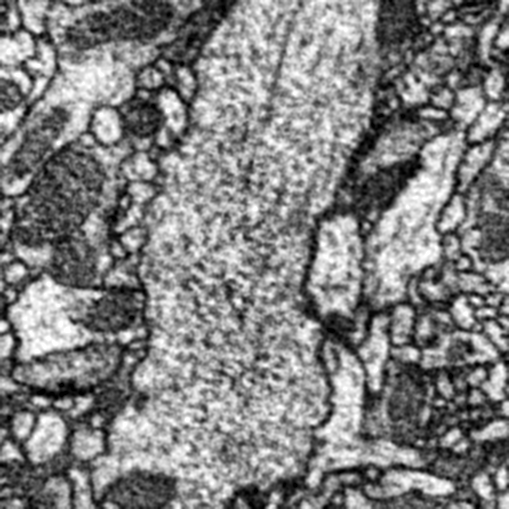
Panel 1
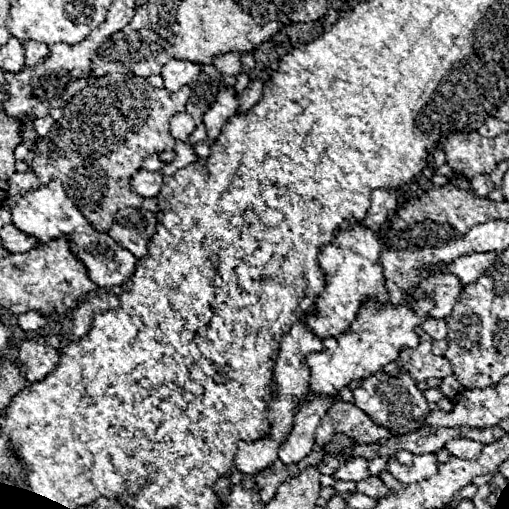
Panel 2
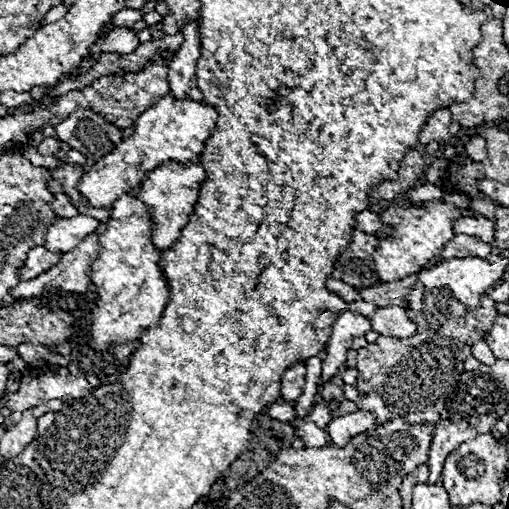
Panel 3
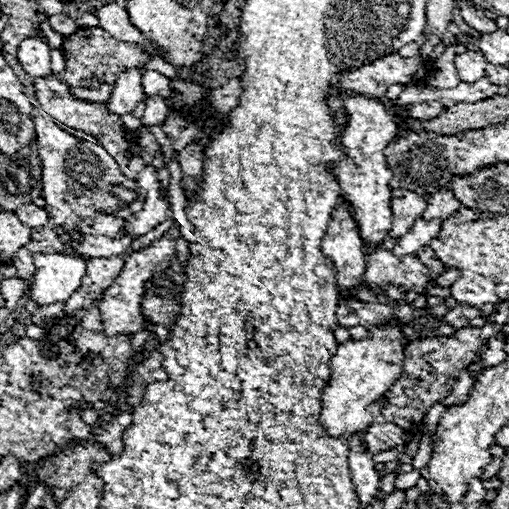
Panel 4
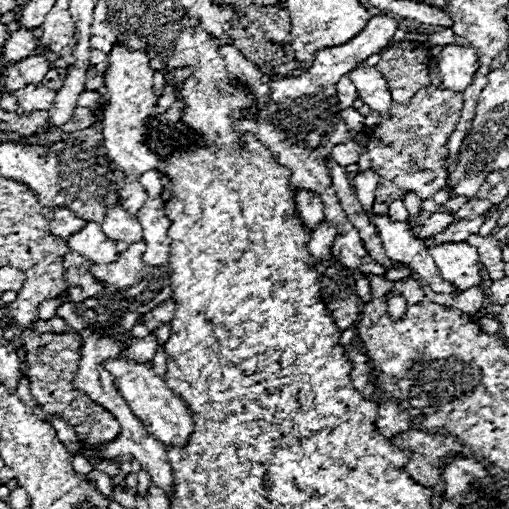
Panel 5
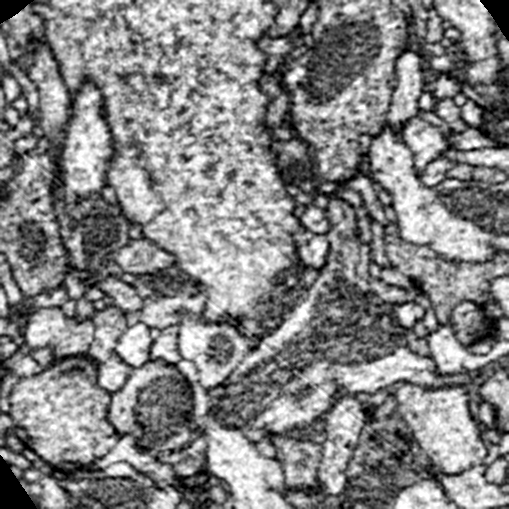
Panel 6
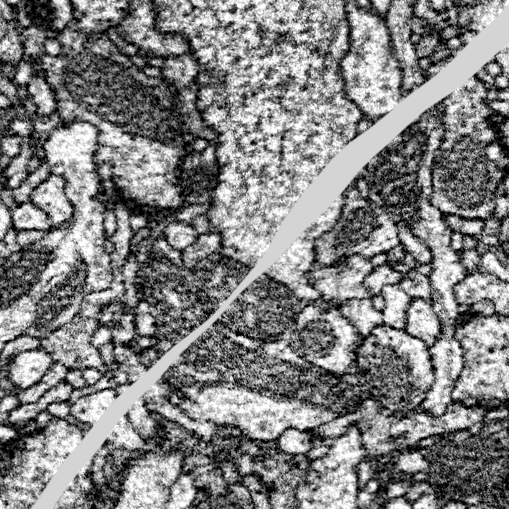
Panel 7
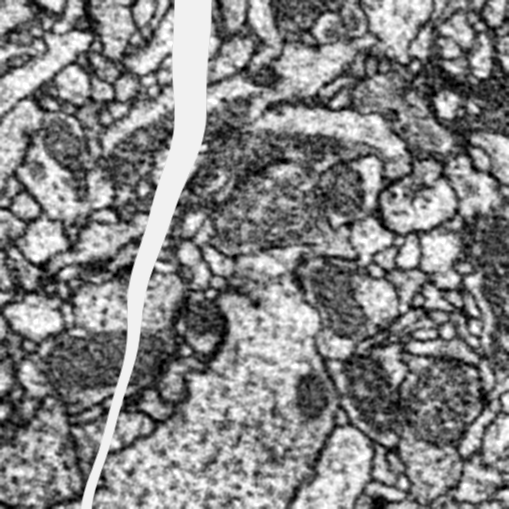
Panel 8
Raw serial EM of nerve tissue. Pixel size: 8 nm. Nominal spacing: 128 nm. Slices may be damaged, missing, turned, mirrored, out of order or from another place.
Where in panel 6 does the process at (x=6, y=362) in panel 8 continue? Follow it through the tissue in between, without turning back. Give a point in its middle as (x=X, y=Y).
(x=403, y=106)

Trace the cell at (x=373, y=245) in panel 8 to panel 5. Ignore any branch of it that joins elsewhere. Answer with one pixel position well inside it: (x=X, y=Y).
(x=117, y=226)

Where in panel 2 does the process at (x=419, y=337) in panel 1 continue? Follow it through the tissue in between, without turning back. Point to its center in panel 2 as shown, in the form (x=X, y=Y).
(x=392, y=400)

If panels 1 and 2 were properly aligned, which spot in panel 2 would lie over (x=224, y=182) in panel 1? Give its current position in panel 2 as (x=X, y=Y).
(x=255, y=176)

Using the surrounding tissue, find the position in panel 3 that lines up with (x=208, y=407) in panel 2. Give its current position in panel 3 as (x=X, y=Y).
(x=272, y=101)

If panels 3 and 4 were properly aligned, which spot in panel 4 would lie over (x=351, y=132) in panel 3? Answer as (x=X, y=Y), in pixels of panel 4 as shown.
(x=192, y=409)

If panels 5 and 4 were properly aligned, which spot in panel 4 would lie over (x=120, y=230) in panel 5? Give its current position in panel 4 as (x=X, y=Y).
(x=383, y=225)

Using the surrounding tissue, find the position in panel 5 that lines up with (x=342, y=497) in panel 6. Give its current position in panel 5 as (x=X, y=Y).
(x=192, y=4)

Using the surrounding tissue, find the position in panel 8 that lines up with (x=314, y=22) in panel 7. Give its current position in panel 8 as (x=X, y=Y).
(x=259, y=492)

